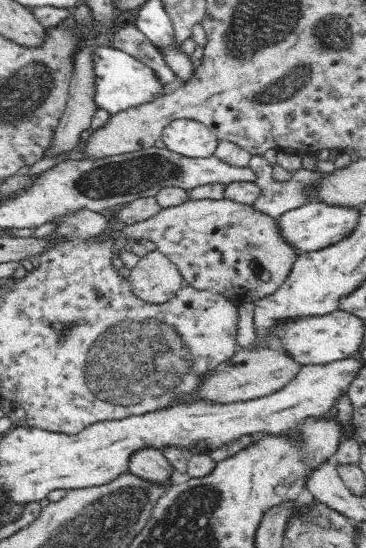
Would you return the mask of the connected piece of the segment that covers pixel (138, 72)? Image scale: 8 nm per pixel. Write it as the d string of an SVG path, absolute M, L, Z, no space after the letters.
M98 46L93 55L94 69L96 74L96 104L112 114L126 111L139 105L152 103L160 97L164 97L165 91L160 77L146 63L112 47Z

